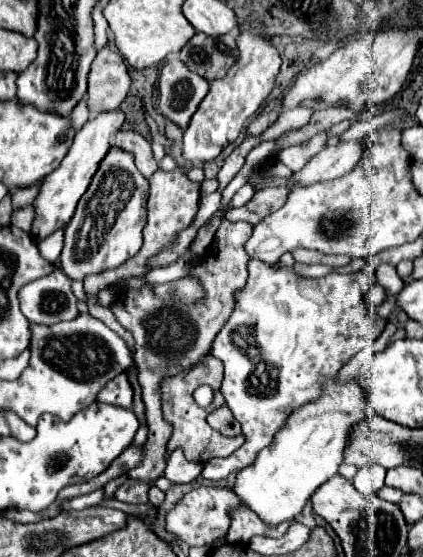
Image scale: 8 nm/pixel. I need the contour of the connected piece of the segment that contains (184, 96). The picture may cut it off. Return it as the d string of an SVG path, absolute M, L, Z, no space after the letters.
M174 59L162 67L158 89L162 115L184 131L208 93L208 81L194 75L180 59Z

